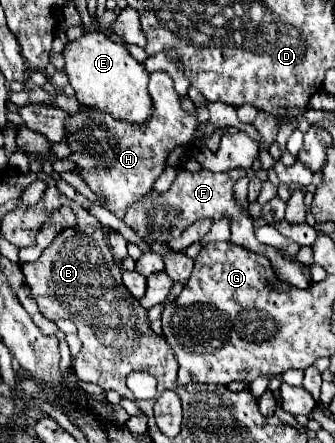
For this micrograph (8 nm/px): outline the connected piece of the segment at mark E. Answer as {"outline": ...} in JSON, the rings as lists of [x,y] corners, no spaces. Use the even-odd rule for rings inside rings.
{"outline":[[[91,31],[67,43],[63,57],[65,73],[81,105],[95,107],[127,123],[145,123],[151,117],[153,101],[147,89],[149,71],[127,51],[125,45],[113,43],[101,31]]]}

